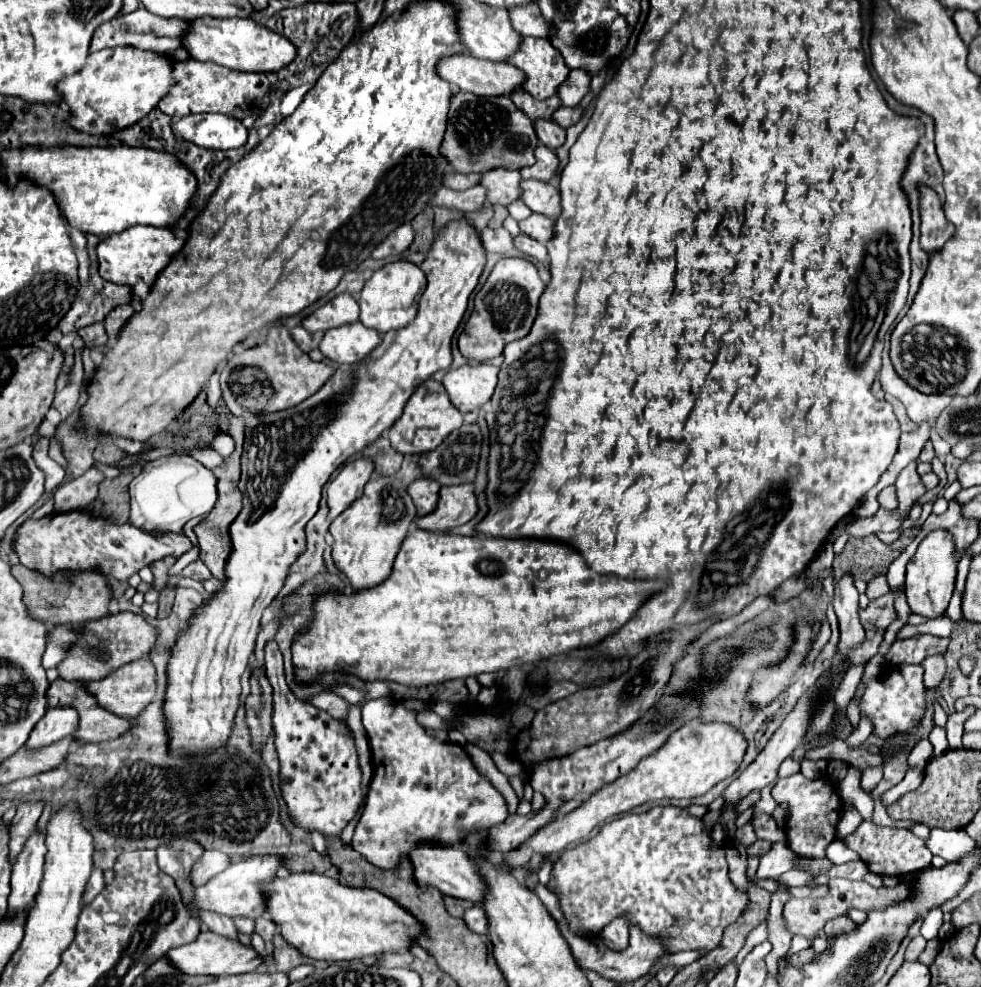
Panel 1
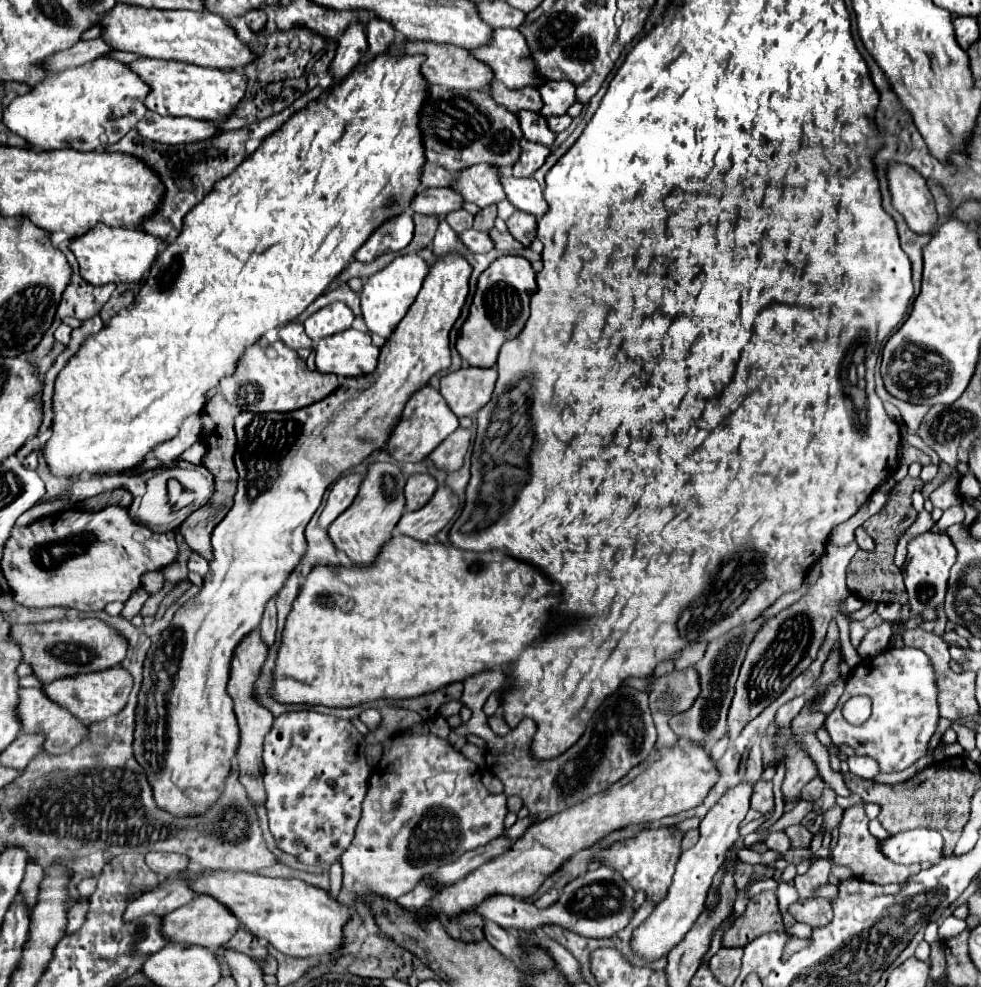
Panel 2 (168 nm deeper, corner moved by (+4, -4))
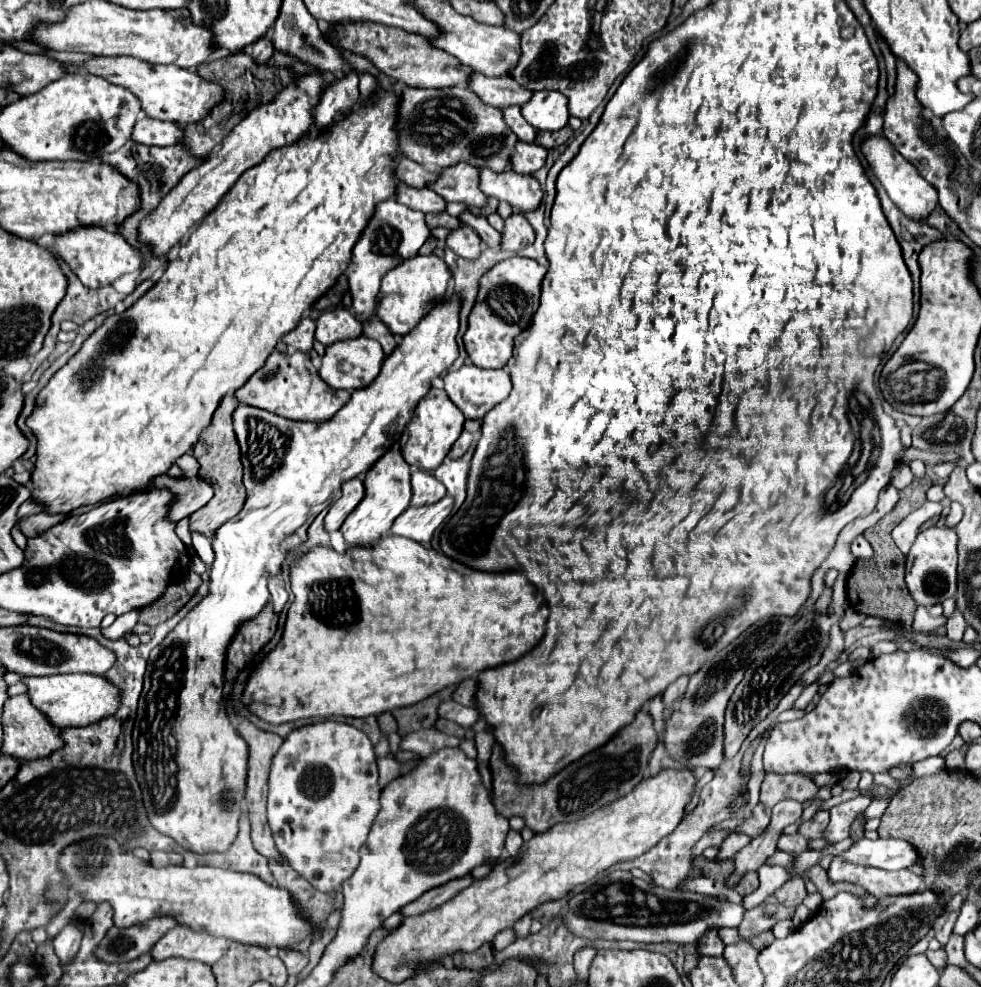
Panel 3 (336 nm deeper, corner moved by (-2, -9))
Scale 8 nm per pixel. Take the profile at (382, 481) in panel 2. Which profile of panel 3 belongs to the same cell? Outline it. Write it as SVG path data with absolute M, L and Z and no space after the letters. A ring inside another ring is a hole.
M391 448L389 452L385 452L385 456L381 456L377 460L377 464L373 464L373 468L367 472L367 476L363 480L365 500L361 500L361 504L357 506L357 512L353 512L353 516L349 516L349 520L345 520L345 524L341 524L341 528L339 528L345 536L347 546L373 546L381 536L389 534L393 520L405 508L409 508L409 500L411 500L409 468L411 466L403 460L401 450L397 450L397 448Z

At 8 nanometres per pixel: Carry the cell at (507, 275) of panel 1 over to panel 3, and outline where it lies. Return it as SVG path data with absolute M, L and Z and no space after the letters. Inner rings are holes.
M513 256L495 264L481 278L477 302L469 314L469 328L463 336L465 350L475 366L503 368L507 364L513 350L513 338L531 324L533 314L539 308L541 280L545 274L547 268L537 260Z

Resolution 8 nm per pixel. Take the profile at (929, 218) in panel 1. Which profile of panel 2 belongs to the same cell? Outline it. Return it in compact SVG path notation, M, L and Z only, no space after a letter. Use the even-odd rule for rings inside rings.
M901 163L889 167L887 179L893 207L905 217L911 231L917 235L933 235L939 217L925 179L913 167Z

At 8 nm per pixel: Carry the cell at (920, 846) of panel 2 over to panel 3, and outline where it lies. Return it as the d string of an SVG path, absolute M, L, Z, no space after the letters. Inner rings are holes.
M861 838L839 856L851 864L873 866L883 870L901 870L917 864L915 848L909 842L895 838L877 838L877 840Z

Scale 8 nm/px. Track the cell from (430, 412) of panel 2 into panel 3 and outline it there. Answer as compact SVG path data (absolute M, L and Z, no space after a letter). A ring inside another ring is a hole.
M431 388L427 392L427 396L417 404L413 418L405 426L405 432L399 440L405 462L419 468L419 470L433 472L443 462L443 458L449 454L453 442L463 432L463 422L465 422L463 412L451 402L451 398L443 390Z

